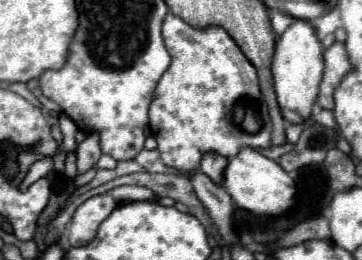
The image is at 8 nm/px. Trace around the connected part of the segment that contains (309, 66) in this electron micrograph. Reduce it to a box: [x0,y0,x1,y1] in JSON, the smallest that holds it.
[272,19,324,123]

